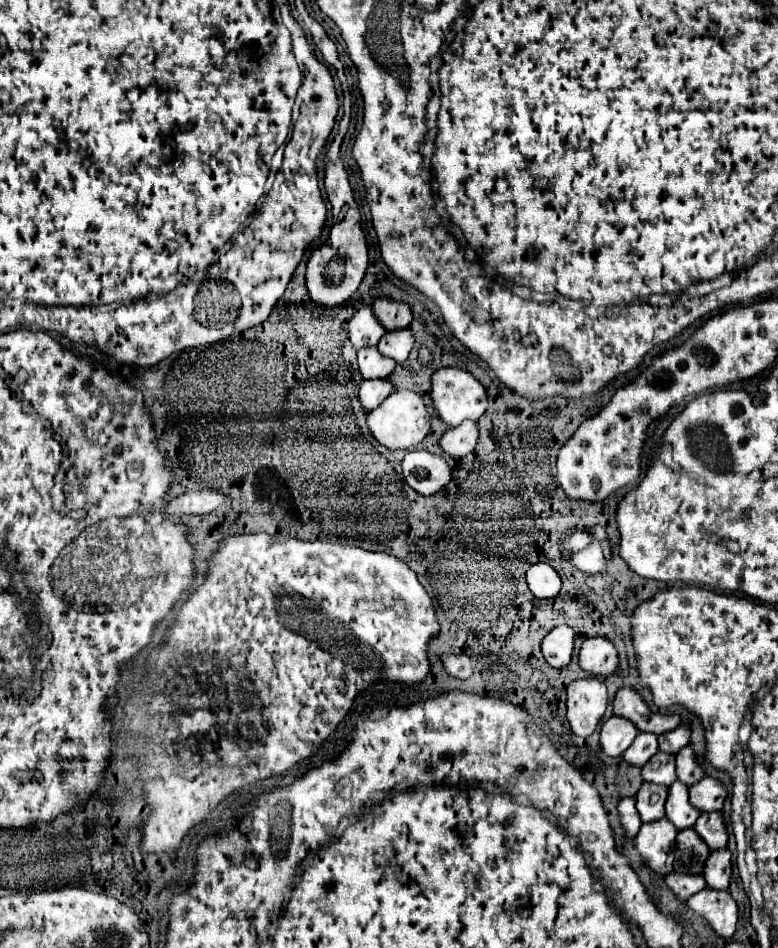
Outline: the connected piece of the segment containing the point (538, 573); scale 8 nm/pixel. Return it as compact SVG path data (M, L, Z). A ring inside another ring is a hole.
M534 564L526 572L526 582L532 594L538 598L554 598L562 586L558 572L550 564Z

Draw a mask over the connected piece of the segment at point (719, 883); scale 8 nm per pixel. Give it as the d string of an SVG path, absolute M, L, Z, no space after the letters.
M720 848L712 850L706 864L704 864L704 878L708 888L716 890L726 890L732 874L732 864L730 864L730 850Z

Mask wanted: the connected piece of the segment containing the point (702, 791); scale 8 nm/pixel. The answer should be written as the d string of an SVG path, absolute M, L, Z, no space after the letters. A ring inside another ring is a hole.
M704 776L700 782L690 786L690 802L702 812L722 810L724 800L726 800L726 788L720 784L720 780Z

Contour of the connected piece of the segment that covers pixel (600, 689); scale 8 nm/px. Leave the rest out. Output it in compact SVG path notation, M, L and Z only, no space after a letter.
M596 678L576 680L568 686L568 722L576 736L590 736L608 706L606 684Z

